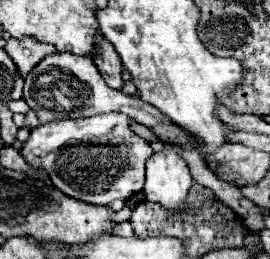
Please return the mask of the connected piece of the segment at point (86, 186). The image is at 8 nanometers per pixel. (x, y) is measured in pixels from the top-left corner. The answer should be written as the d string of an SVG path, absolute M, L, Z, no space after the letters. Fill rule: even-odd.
M120 112L96 114L90 118L80 120L60 120L60 122L46 122L34 130L30 130L28 140L22 144L22 158L34 170L44 170L52 184L66 196L82 200L86 204L108 206L114 200L128 200L134 194L142 192L144 188L144 164L152 156L152 148L146 140L136 136L128 126L128 116Z

